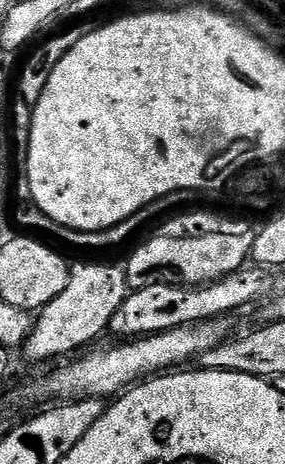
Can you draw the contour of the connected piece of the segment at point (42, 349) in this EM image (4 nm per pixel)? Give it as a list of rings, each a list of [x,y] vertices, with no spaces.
[[[88,261],[72,264],[71,278],[65,291],[61,291],[61,295],[57,295],[53,303],[38,310],[31,327],[31,334],[21,347],[21,353],[31,361],[51,361],[54,357],[67,359],[86,350],[87,344],[103,331],[105,333],[114,313],[121,307],[129,292],[126,270],[120,266],[119,268],[113,266],[111,263]]]

